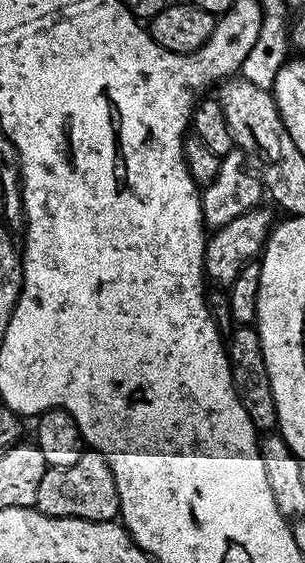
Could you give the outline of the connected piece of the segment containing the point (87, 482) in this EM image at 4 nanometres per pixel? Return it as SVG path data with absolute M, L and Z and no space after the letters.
M88 448L69 467L49 467L41 475L41 484L37 487L37 499L34 508L50 517L68 517L86 521L114 521L119 517L119 496L113 471L98 451Z

